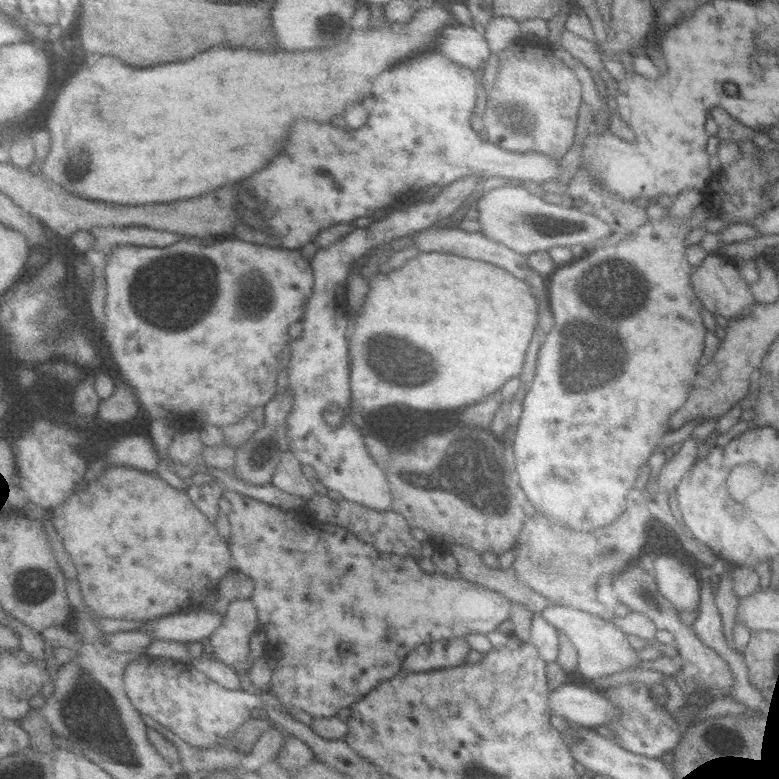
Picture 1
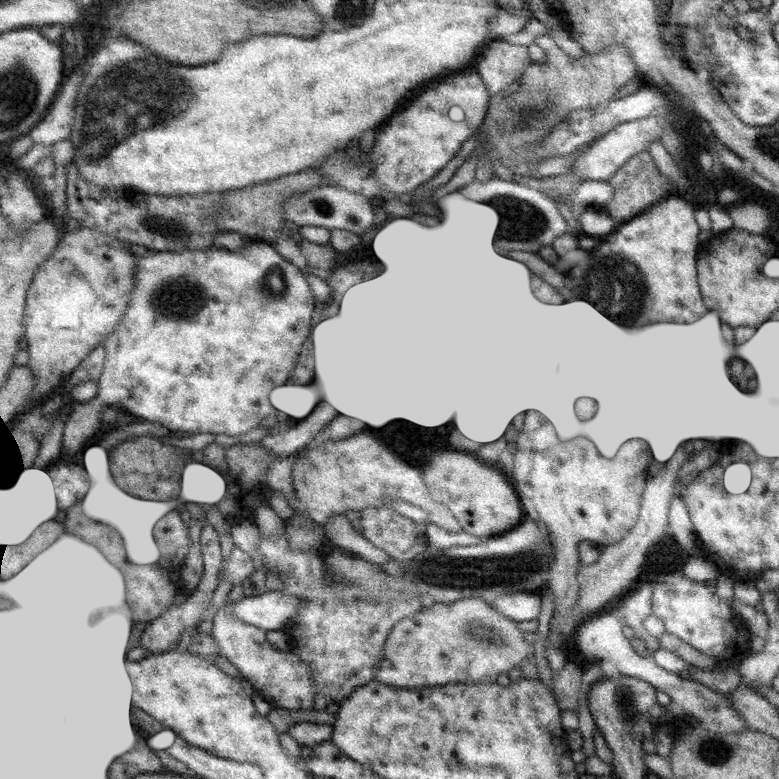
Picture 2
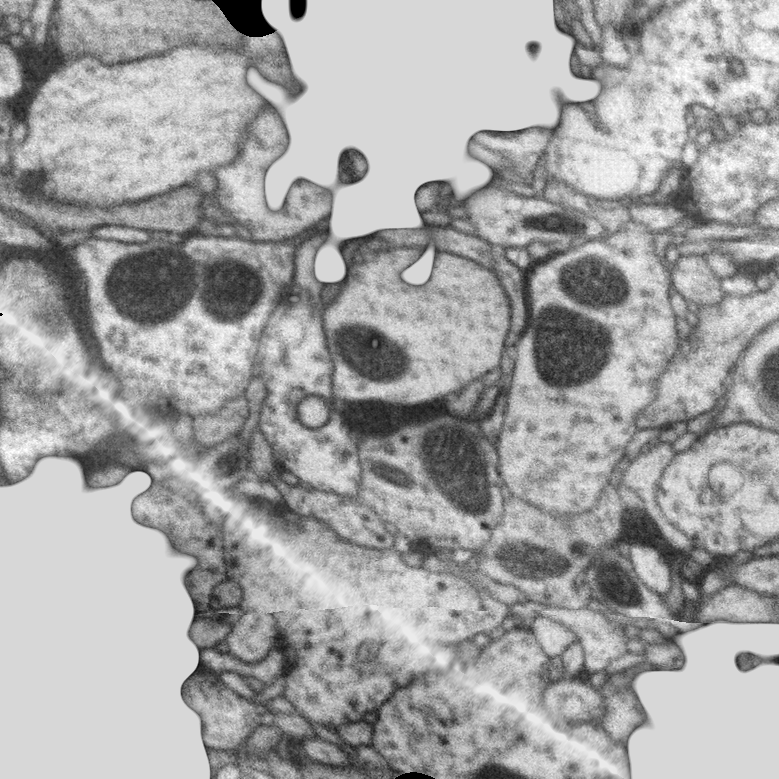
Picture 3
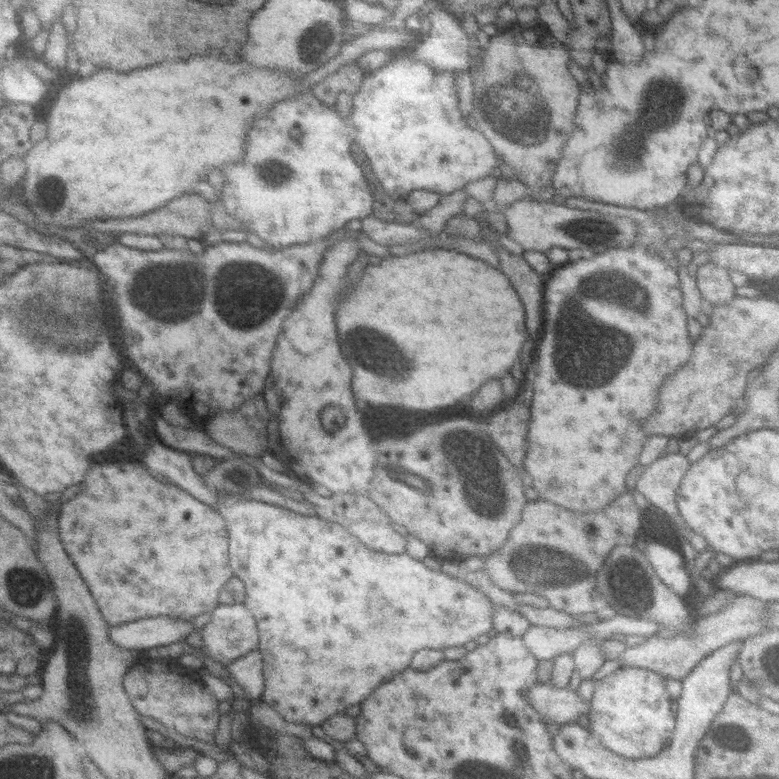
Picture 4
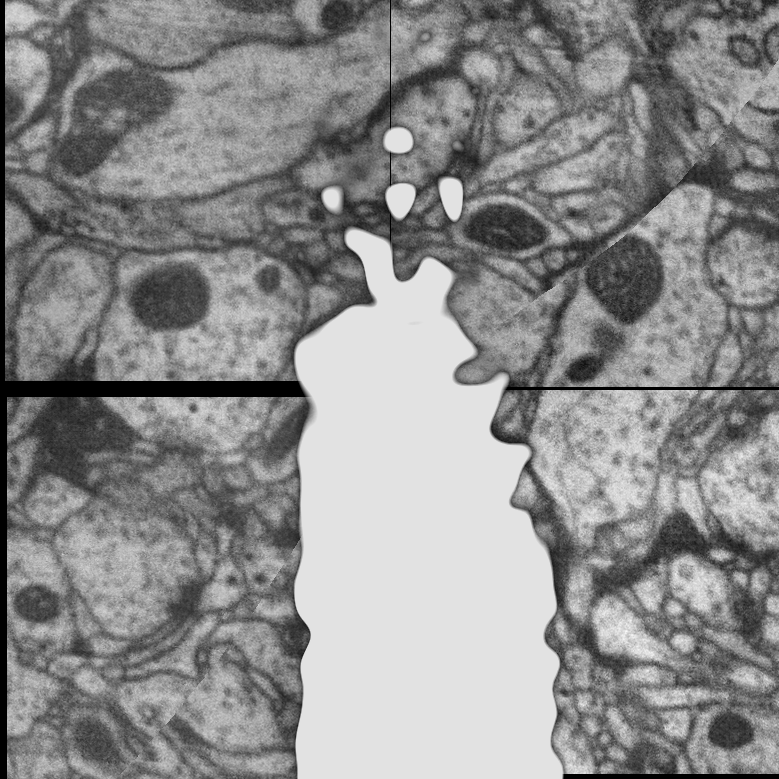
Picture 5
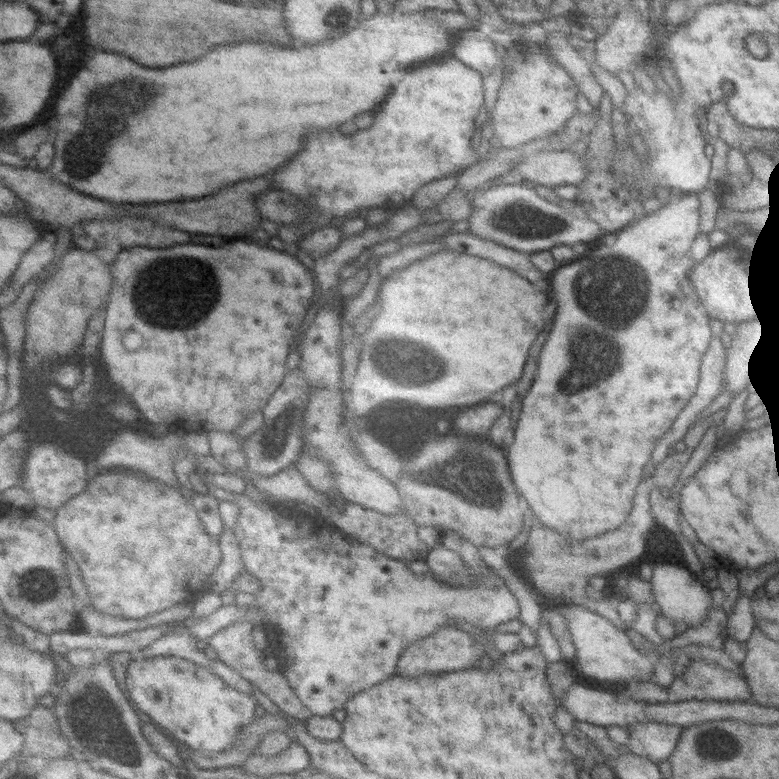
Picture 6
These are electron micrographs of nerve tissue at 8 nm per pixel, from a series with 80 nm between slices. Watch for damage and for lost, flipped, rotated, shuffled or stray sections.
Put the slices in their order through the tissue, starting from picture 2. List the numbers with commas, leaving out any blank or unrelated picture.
2, 5, 6, 1, 3, 4

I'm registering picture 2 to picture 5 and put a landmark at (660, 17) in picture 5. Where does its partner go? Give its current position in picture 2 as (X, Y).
(670, 9)

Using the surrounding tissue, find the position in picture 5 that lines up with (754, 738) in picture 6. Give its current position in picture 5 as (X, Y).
(770, 720)

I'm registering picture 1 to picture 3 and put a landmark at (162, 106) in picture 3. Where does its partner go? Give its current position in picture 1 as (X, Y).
(182, 111)

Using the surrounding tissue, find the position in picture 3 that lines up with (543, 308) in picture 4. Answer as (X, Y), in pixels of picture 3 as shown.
(523, 303)

